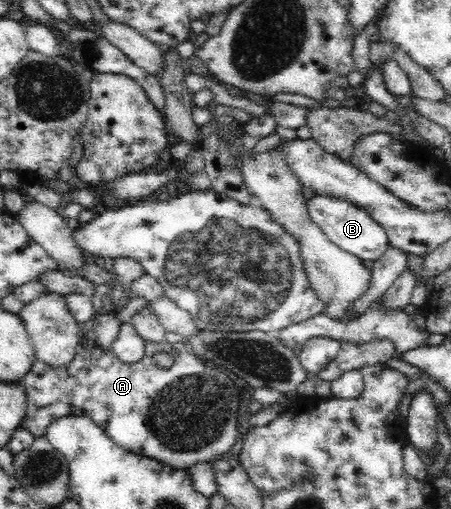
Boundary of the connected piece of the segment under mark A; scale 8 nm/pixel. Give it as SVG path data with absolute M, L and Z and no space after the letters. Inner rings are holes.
M166 340L145 341L145 359L134 364L122 364L107 352L102 352L97 342L90 341L85 349L78 345L73 363L68 370L52 369L35 361L20 383L27 394L27 413L21 427L30 432L31 439L44 437L46 428L62 417L76 416L89 418L95 425L105 430L112 441L138 455L157 459L168 466L192 467L198 462L208 462L221 456L236 443L240 437L237 416L240 412L240 393L235 383L215 365L203 362L193 351L175 351ZM162 351L176 353L178 362L173 369L156 369L152 356Z

